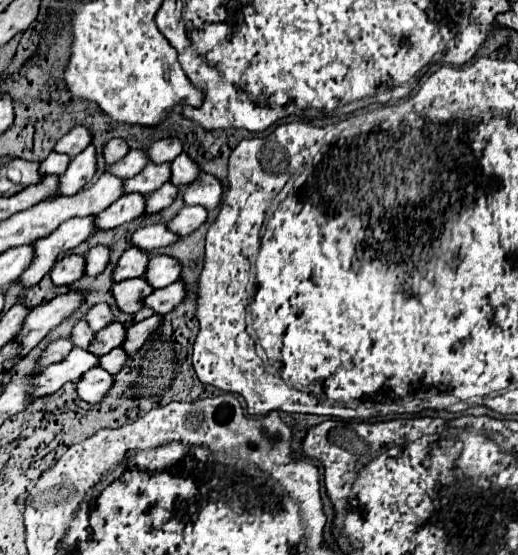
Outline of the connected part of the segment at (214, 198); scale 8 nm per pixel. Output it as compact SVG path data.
M200 174L184 192L184 202L188 206L204 206L208 210L214 210L216 206L220 206L222 202L222 194L224 194L224 186L220 180L214 180L214 176L206 176Z

